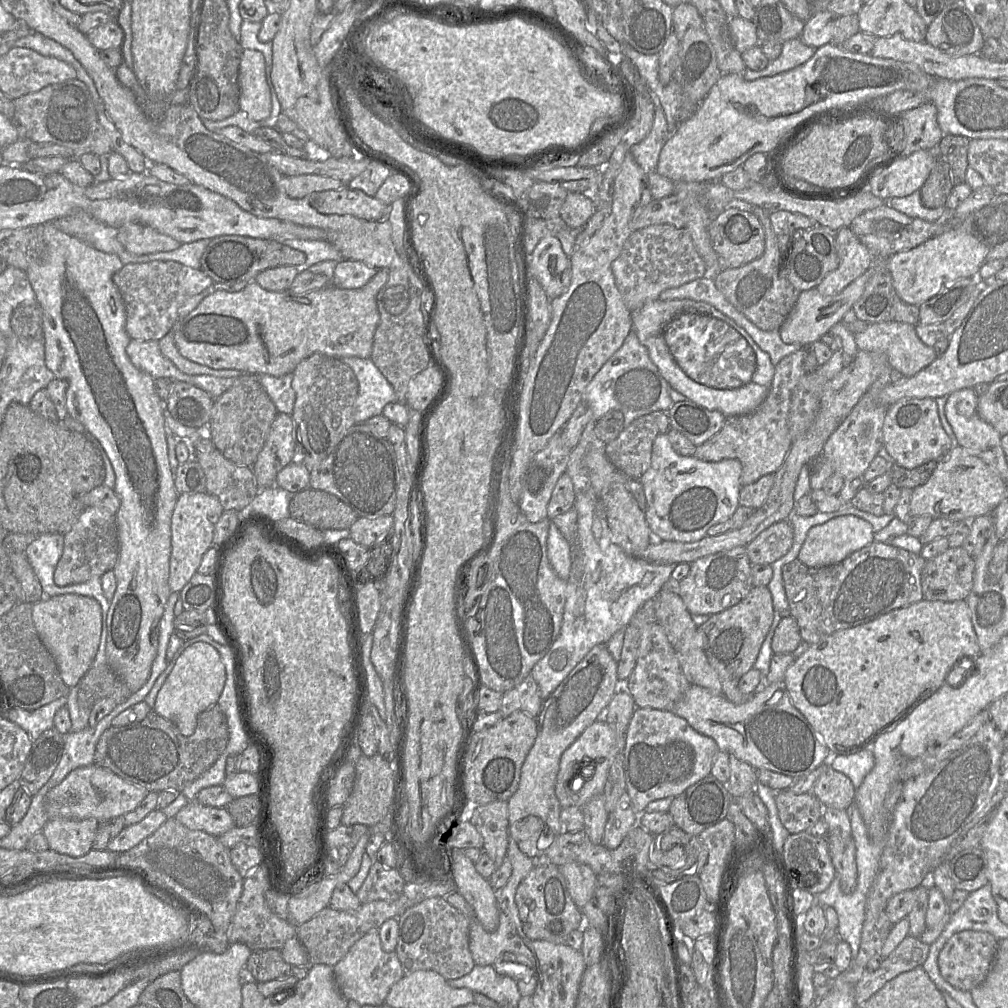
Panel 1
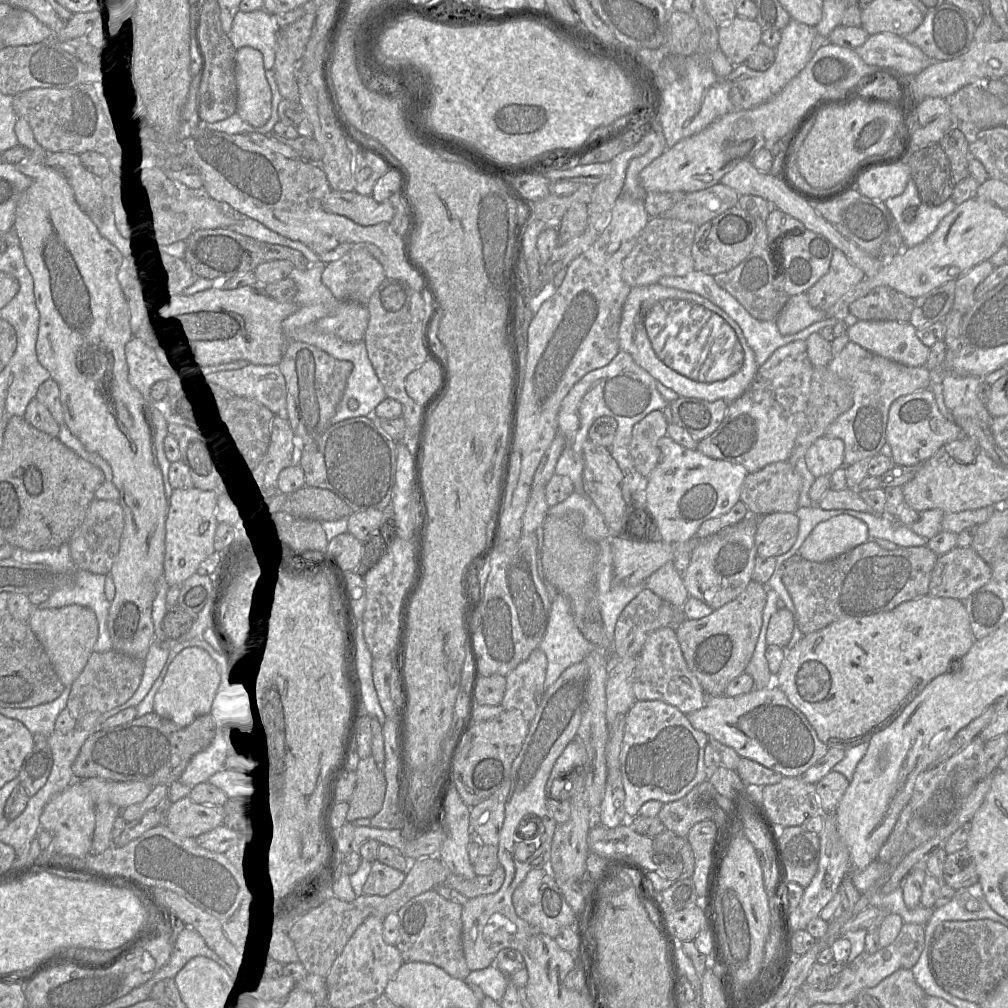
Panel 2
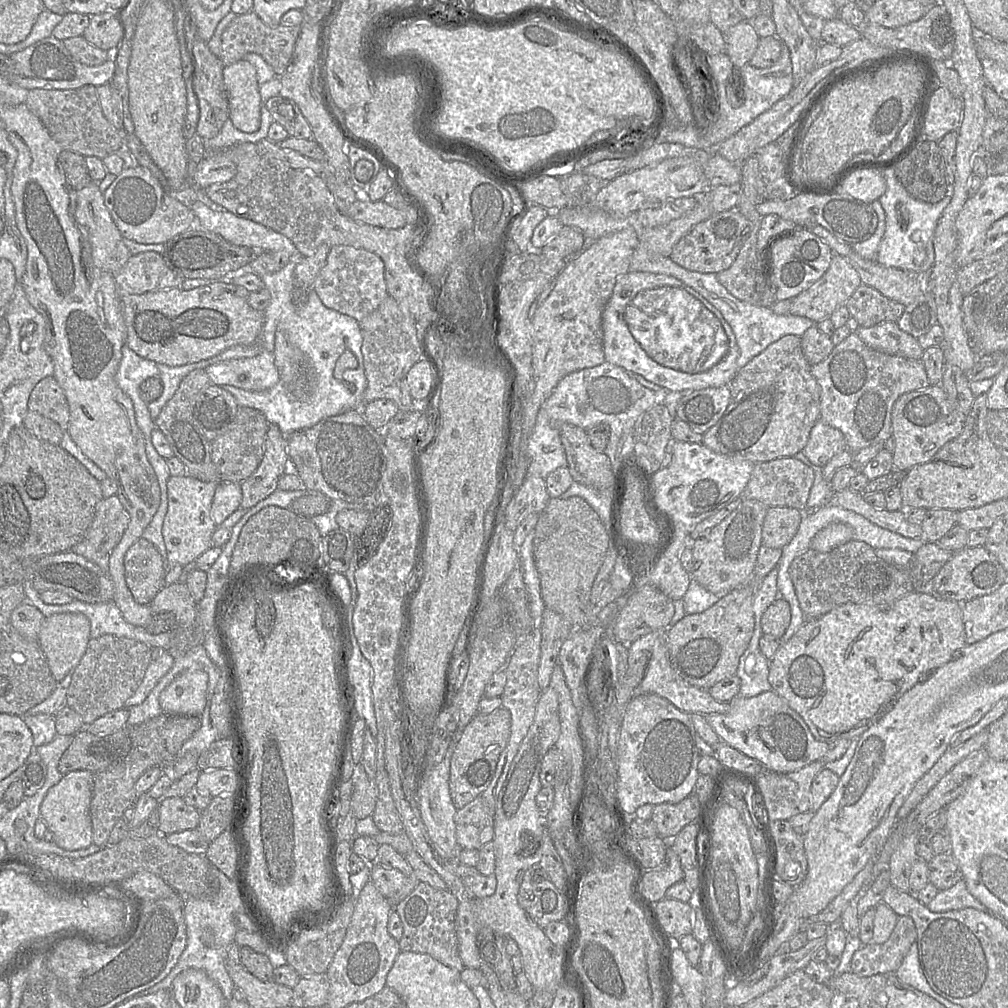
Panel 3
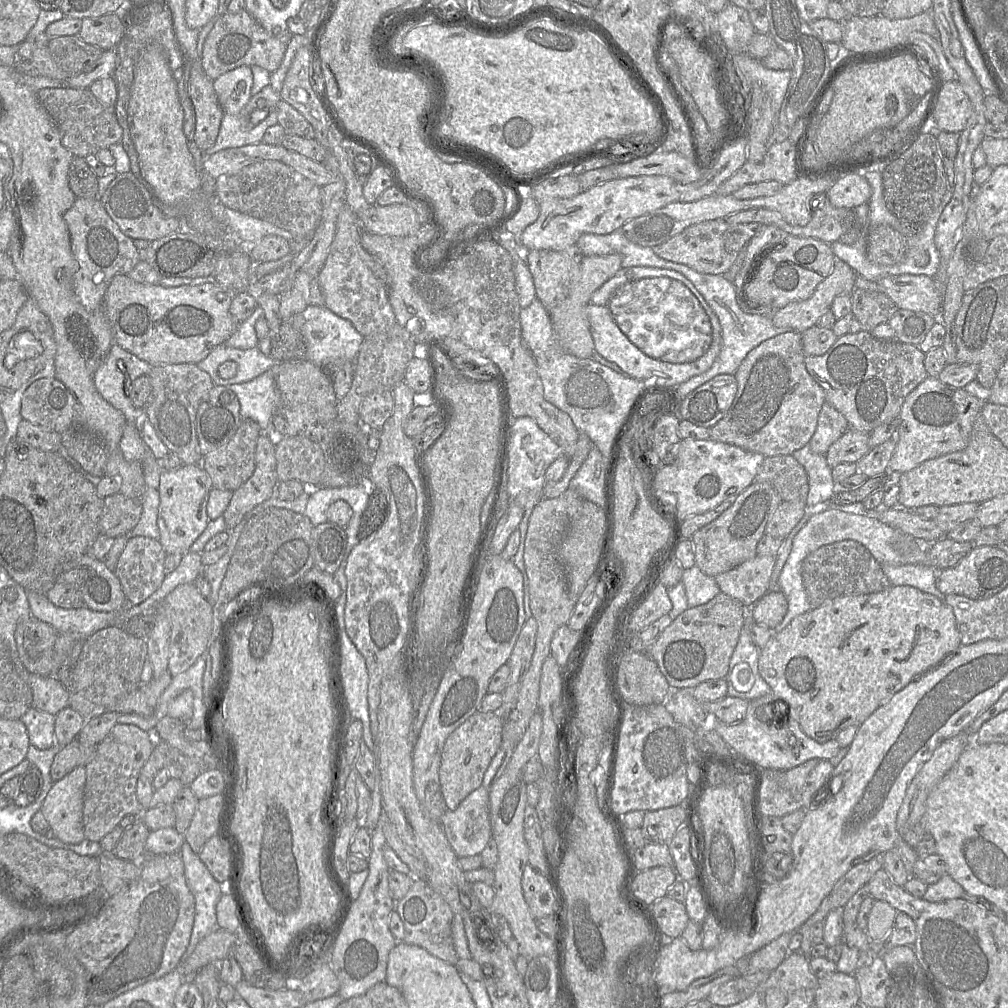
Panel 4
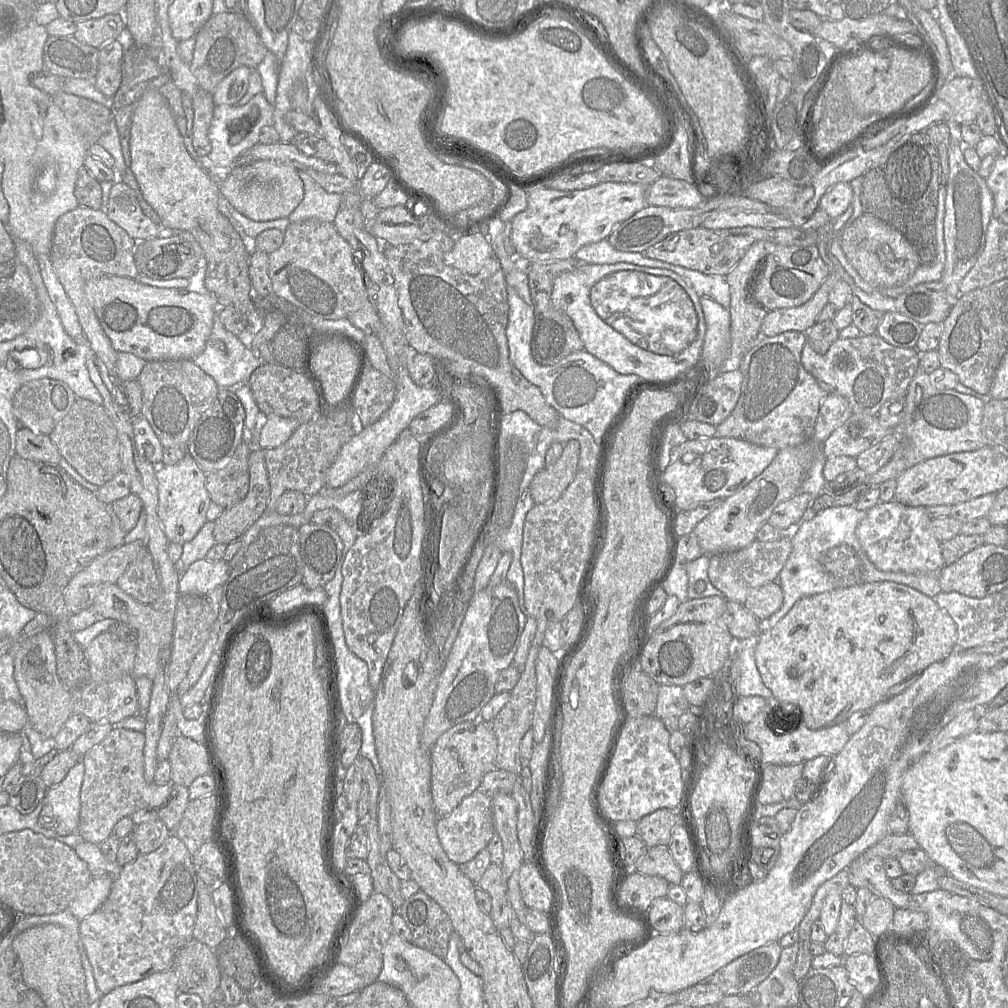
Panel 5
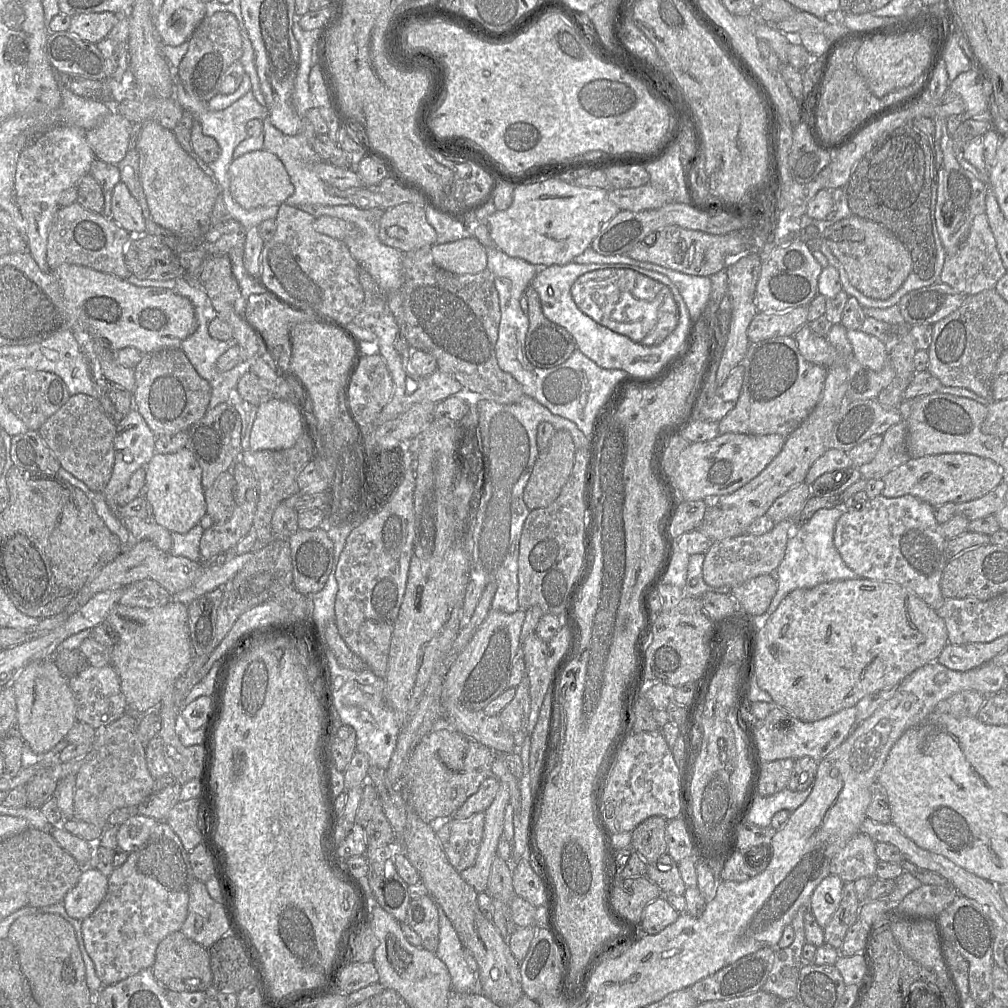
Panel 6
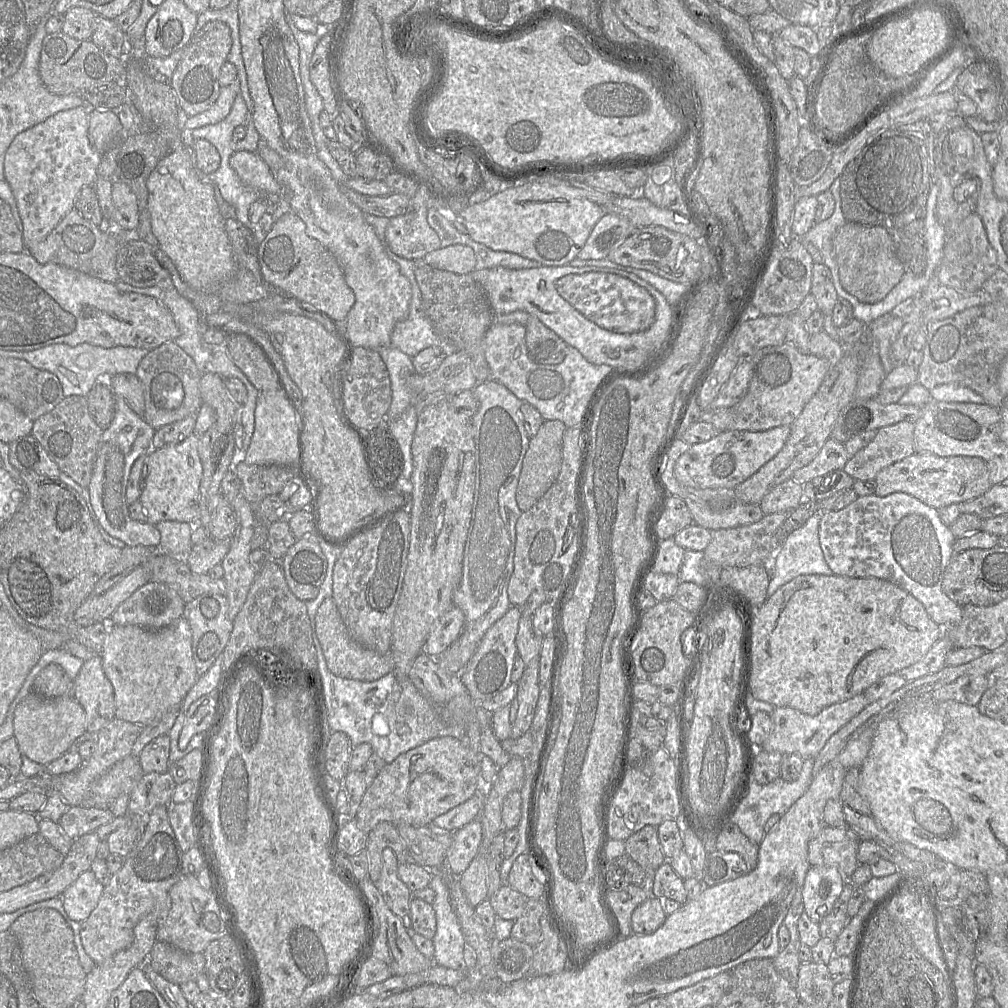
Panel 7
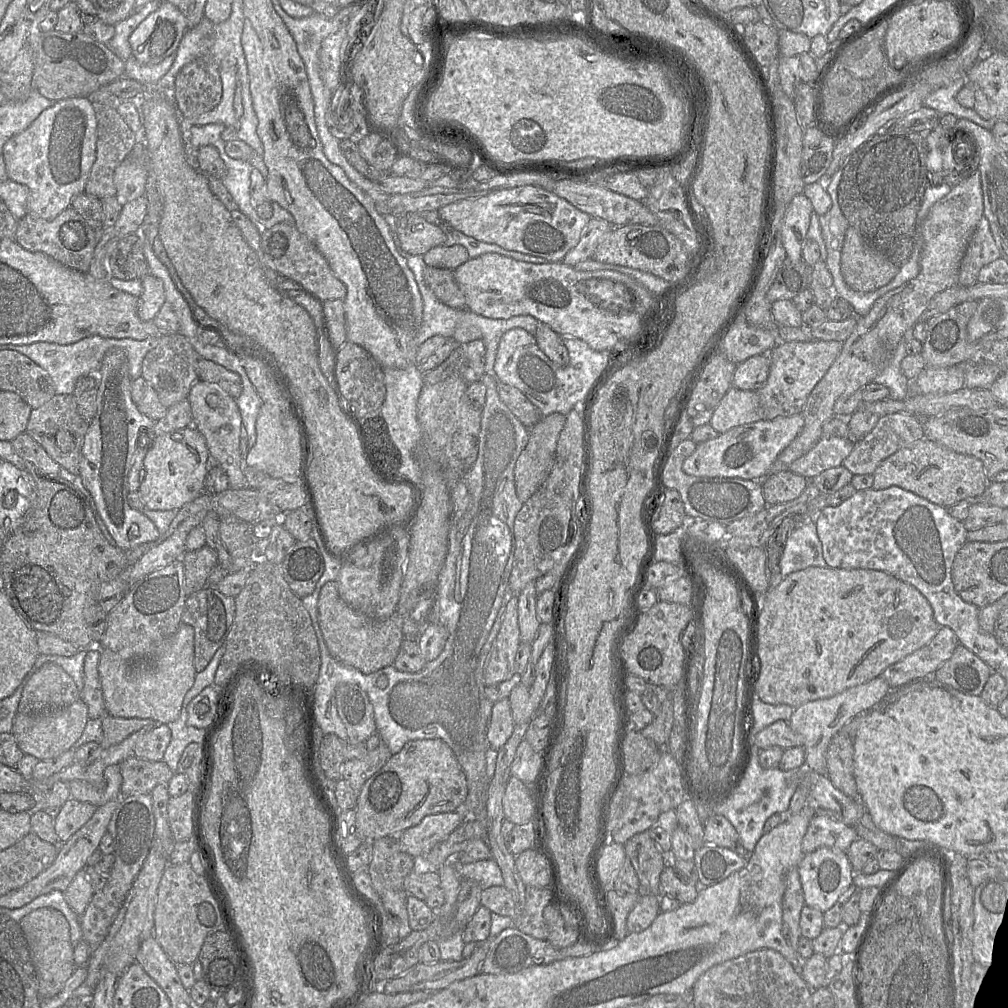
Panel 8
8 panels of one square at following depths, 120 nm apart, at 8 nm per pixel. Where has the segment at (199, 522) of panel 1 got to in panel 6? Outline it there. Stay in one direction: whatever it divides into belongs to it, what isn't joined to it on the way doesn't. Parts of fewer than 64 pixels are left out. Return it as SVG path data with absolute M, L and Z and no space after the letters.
M187 448L172 454L156 453L145 467L143 495L150 508L150 518L169 532L186 533L206 514L206 500L201 484L201 468Z

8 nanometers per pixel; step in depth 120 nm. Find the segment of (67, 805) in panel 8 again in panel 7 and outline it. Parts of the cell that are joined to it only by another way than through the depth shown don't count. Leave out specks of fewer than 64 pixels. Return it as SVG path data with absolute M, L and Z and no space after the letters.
M70 806L58 823L70 838L77 839L95 832L98 827L112 822L114 818L109 809Z

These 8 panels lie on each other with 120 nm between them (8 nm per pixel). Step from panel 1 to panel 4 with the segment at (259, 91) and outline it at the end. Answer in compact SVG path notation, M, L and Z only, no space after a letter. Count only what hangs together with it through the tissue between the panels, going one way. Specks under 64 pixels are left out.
M242 65L225 72L213 82L219 104L225 113L237 115L251 98L253 73L250 66Z

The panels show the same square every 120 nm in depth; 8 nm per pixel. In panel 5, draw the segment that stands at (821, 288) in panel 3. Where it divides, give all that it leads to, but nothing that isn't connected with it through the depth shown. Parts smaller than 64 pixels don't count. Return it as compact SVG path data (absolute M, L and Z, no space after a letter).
M830 272L819 289L804 304L768 311L760 327L761 336L772 337L785 331L808 331L828 303L829 293L840 278L838 273Z

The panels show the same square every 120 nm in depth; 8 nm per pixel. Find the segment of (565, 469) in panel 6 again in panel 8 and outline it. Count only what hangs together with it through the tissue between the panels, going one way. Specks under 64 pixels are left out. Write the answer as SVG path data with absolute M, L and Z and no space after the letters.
M558 412L542 418L529 429L529 440L519 455L515 468L515 486L519 500L524 504L544 483L549 476L555 461L557 440L566 422L566 415Z

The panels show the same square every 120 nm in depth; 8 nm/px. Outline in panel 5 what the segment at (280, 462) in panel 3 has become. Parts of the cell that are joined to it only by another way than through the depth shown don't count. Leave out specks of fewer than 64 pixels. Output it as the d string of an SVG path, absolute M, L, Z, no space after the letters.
M252 449L249 455L249 486L245 497L234 506L225 508L214 520L216 543L229 544L240 538L264 513L270 484L263 450Z

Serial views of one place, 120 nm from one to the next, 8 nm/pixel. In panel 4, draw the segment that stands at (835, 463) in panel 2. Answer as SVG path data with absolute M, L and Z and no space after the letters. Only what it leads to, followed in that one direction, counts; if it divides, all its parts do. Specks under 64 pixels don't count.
M825 401L818 416L816 430L809 441L811 450L826 455L829 447L849 428L845 417Z

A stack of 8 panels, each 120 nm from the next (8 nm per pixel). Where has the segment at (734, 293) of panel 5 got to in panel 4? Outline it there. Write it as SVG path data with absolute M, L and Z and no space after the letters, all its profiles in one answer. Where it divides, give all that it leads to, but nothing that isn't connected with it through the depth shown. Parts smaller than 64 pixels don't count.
M762 225L759 232L746 245L746 256L740 271L734 278L733 284L735 286L736 295L744 296L744 288L742 287L743 277L747 275L751 263L755 255L764 248L767 244L779 244L789 234L775 225Z

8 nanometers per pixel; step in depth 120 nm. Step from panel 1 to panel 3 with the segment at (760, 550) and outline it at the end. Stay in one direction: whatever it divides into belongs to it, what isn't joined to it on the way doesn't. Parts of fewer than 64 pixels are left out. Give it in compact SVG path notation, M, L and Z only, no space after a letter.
M785 506L769 507L762 526L762 545L783 549L796 534L802 511Z

